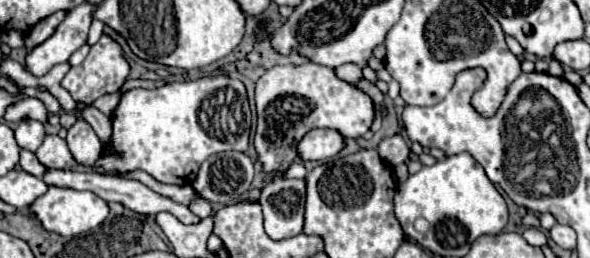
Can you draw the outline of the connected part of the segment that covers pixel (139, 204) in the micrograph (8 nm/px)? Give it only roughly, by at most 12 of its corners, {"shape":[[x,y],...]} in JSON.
{"shape":[[47,171],[47,185],[87,189],[105,201],[181,223],[199,217],[187,205],[133,179],[97,171]]}

